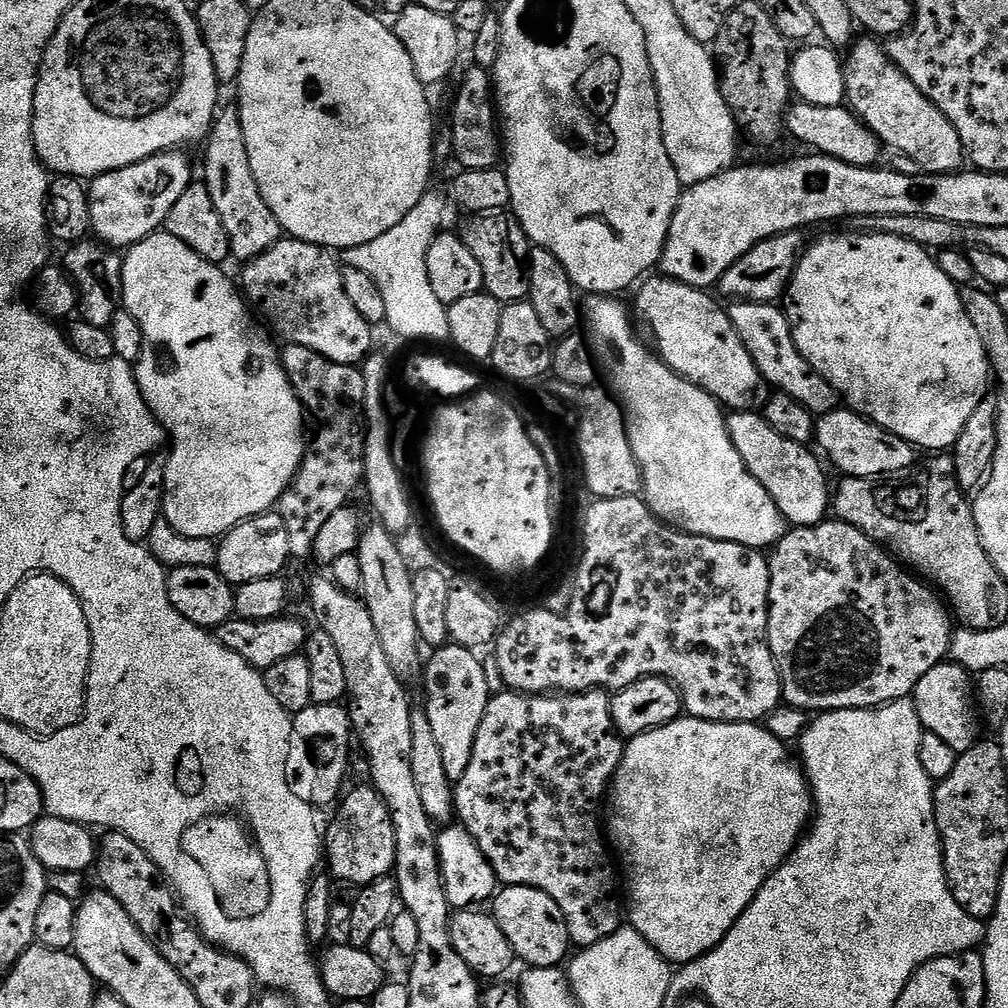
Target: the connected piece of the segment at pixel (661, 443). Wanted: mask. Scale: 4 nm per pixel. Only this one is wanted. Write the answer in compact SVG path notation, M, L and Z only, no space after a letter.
M612 294L593 295L589 300L592 301L588 308L586 304L586 340L599 371L604 371L604 376L608 379L607 387L611 395L624 410L630 446L640 467L642 496L648 508L659 520L681 532L688 532L691 536L738 542L742 546L761 550L771 549L784 537L784 515L780 513L768 491L758 482L758 478L754 478L754 474L746 470L742 454L734 450L734 442L728 433L726 412L720 401L697 384L683 380L674 370L666 367L649 345L647 348L640 341L633 313L629 305L627 308L620 298Z

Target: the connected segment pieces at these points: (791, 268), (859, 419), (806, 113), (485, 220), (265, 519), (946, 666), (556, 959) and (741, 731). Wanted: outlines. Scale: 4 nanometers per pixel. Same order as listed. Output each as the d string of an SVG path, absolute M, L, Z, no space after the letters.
M803 231L784 232L781 236L758 242L758 246L742 254L742 258L738 258L738 262L734 262L734 266L730 266L726 274L722 274L718 285L718 292L721 292L719 295L729 296L729 301L732 302L749 300L759 304L776 304L779 296L781 299L787 293L788 286L792 282L796 264L806 247L804 236Z
M838 406L815 421L814 444L821 453L824 451L828 455L827 463L836 464L837 470L844 476L890 476L904 468L912 468L918 460L918 452L913 444L898 438L885 428L879 428L847 406Z
M797 101L788 109L785 127L790 136L792 134L798 141L812 147L809 149L859 168L875 167L881 161L880 154L884 151L879 138L845 105L826 107Z
M504 210L472 214L467 219L468 221L458 228L458 234L462 242L466 242L466 250L470 250L478 266L482 266L484 291L498 298L503 305L514 304L517 300L528 300L530 241L520 223Z
M273 510L244 520L231 528L219 541L214 567L223 580L233 586L239 586L246 582L258 582L258 578L281 575L285 571L283 568L290 563L290 557L286 523L280 517L279 511Z
M941 662L918 682L916 691L910 697L916 705L920 726L925 732L938 734L946 746L956 753L970 750L981 739L982 720L978 715L978 705L974 691L974 680L969 669L955 662Z
M521 884L501 887L494 897L490 911L498 926L502 926L502 934L506 934L510 941L517 961L525 960L528 968L555 968L569 959L570 941L566 918L562 918L558 902L554 902L554 898L547 896L542 890L527 888Z
M681 718L670 722L661 728L650 730L641 736L633 736L627 741L624 757L620 759L620 765L616 771L616 775L610 781L610 791L606 796L606 836L610 841L611 847L614 849L615 855L620 855L619 863L622 865L622 876L628 879L628 892L626 888L626 920L631 928L638 930L638 934L642 934L642 938L646 938L646 942L650 942L650 946L654 946L654 950L658 950L658 954L662 954L662 958L673 966L681 964L689 964L692 960L697 960L700 956L706 955L710 950L714 950L714 946L718 946L718 942L722 942L722 938L726 938L726 934L734 926L734 922L738 922L738 918L746 910L746 906L750 906L750 902L754 902L754 898L758 894L758 890L762 890L764 883L771 878L780 868L787 856L796 849L802 837L805 835L806 829L809 827L810 821L814 816L814 801L812 799L812 789L808 787L808 778L804 775L803 767L794 759L790 753L789 745L784 744L778 738L774 738L774 734L770 734L768 729L759 723L754 724L719 724L713 720L698 720L695 718Z

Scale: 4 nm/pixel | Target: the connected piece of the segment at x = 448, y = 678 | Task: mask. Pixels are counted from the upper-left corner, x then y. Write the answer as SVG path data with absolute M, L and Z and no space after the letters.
M449 642L441 648L435 649L431 655L429 660L427 657L422 668L424 692L428 695L422 701L422 707L430 718L430 727L434 733L434 739L438 741L438 747L442 753L442 763L446 766L446 774L453 782L458 782L470 766L470 754L474 754L474 738L478 738L478 726L482 726L482 718L486 718L486 706L494 695L494 688L486 678L484 660L476 657L479 655L473 649Z

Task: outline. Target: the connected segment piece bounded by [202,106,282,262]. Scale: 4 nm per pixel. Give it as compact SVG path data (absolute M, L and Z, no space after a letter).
M221 107L217 111L206 147L202 182L210 190L210 198L214 198L222 226L226 226L232 256L240 259L240 262L247 262L277 244L282 239L282 229L270 206L266 206L258 190L258 182L254 182L254 174L250 170L250 154L246 154L246 134L242 134L239 107Z

